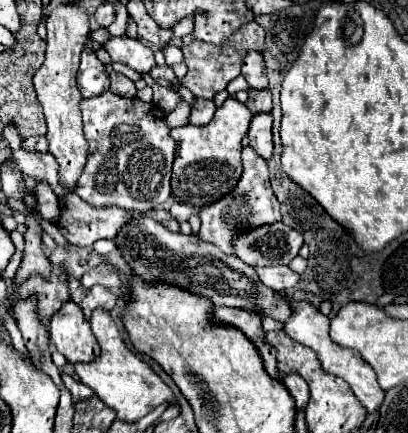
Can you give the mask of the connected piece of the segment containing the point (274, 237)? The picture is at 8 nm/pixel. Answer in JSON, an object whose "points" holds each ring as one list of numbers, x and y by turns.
{"points":[[283,222,267,224,249,230,235,242,235,254,249,266,279,266,289,264,299,248,303,246,303,236,285,226]]}

